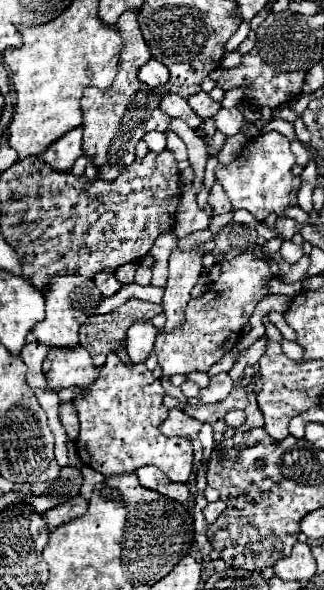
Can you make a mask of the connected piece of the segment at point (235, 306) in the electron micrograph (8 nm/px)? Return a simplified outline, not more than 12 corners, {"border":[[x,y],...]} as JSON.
{"border":[[265,260],[223,262],[177,330],[159,332],[163,376],[209,372],[265,298]]}

